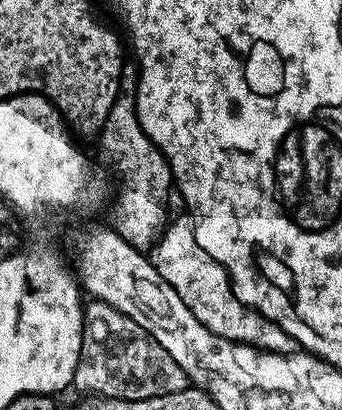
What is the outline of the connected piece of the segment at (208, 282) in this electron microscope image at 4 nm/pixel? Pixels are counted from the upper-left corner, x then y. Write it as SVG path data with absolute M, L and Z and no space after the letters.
M182 218L173 220L159 239L159 259L155 263L157 273L161 273L161 277L173 285L173 289L177 289L177 297L181 297L181 301L193 309L193 317L197 317L197 321L201 321L201 325L205 325L213 334L235 343L248 343L250 347L269 351L272 355L292 354L297 347L295 339L238 299L227 270L213 261L213 257L209 257L201 245L197 245L190 218Z

